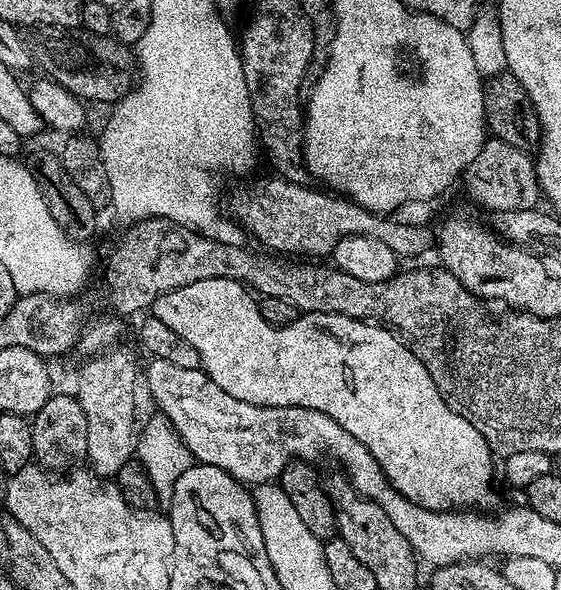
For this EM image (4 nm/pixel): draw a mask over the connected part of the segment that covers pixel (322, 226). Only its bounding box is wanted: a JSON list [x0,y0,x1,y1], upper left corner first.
[244,179,434,257]

